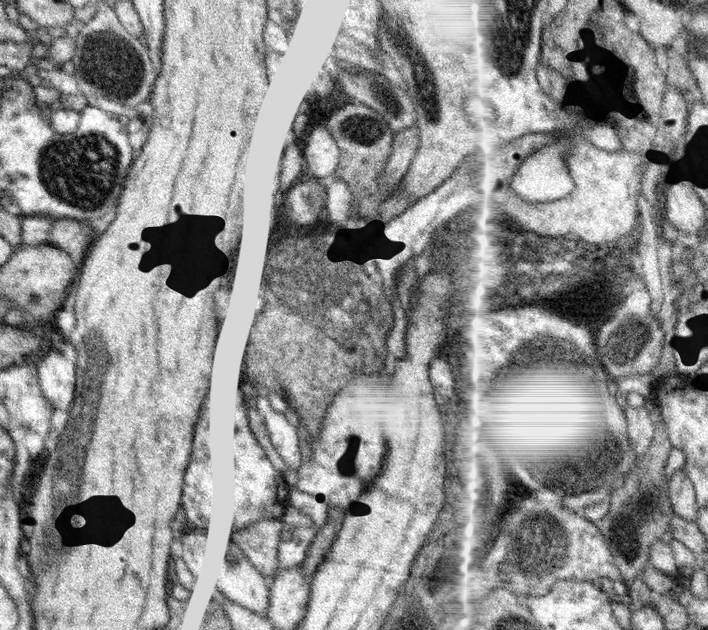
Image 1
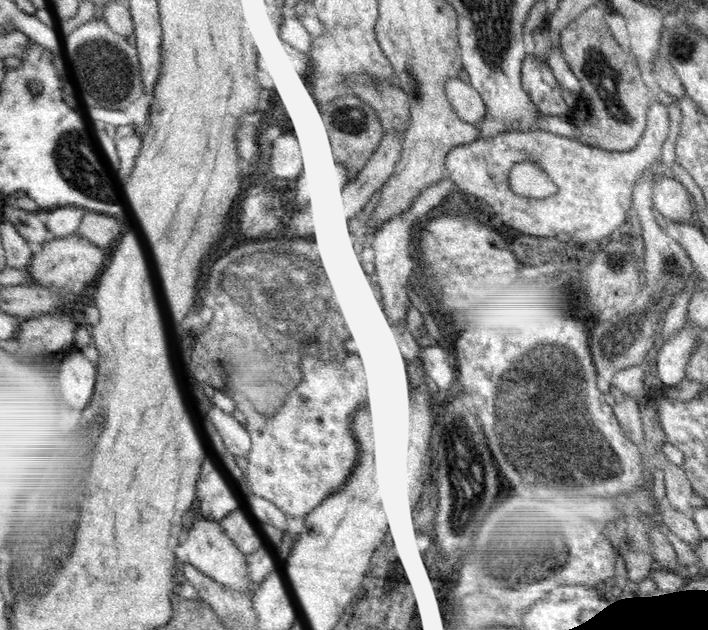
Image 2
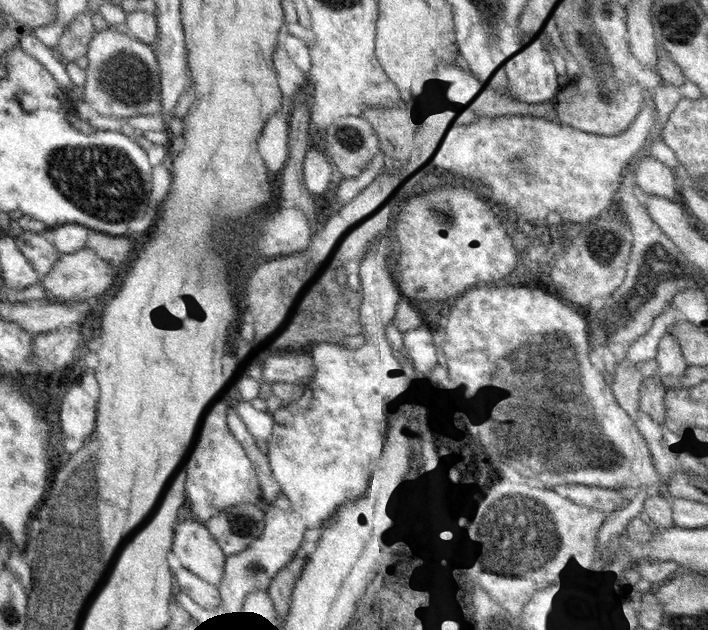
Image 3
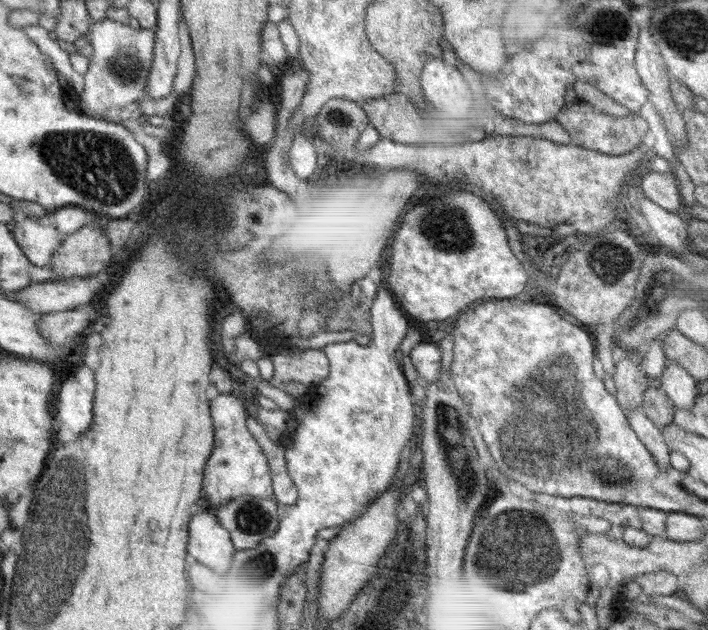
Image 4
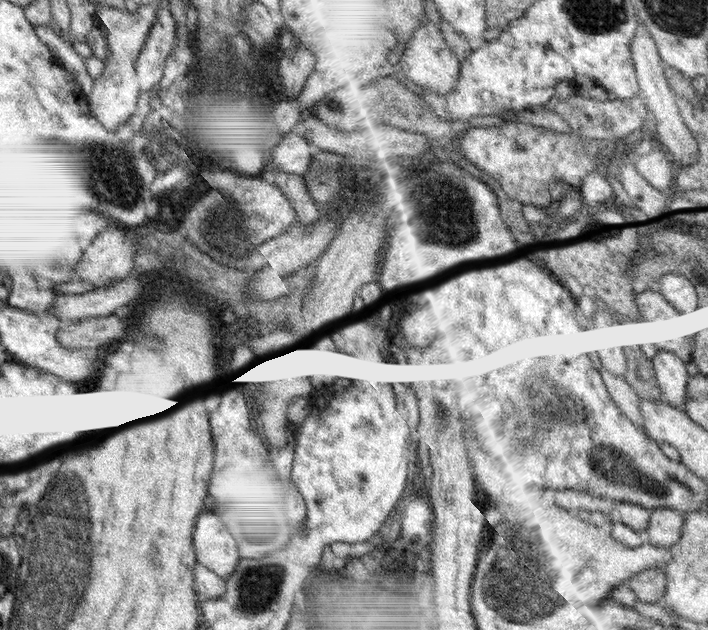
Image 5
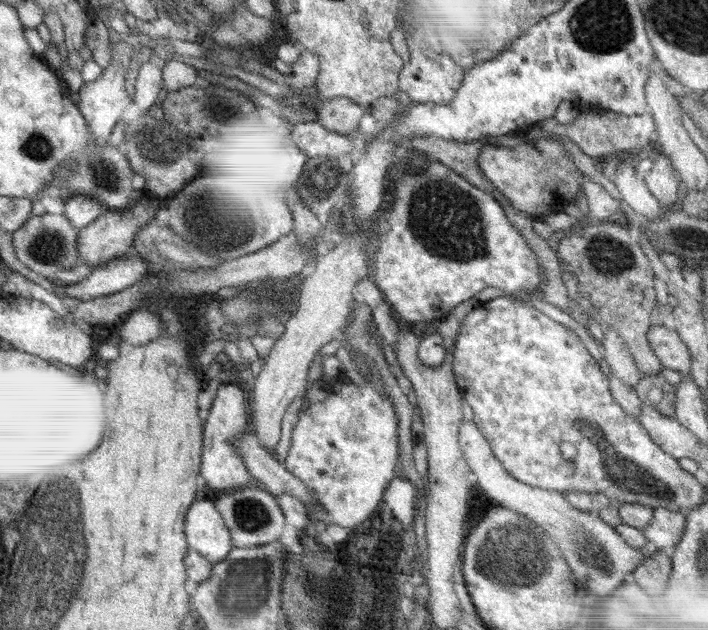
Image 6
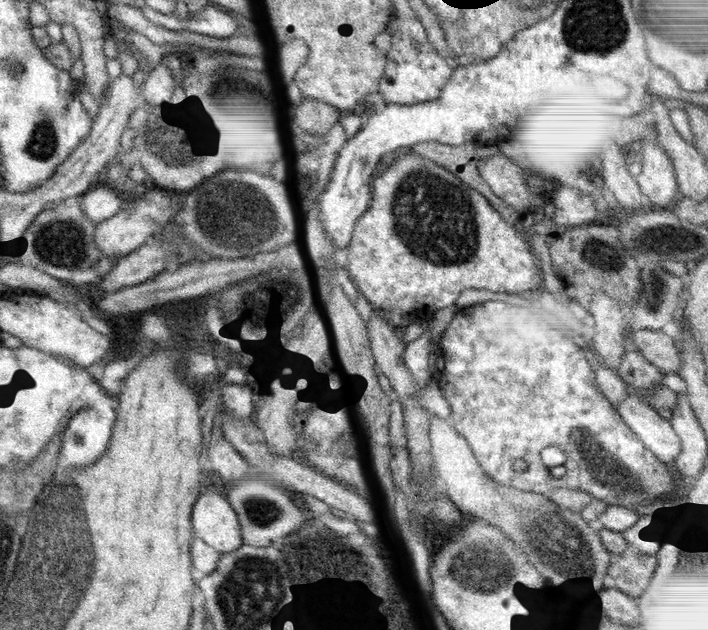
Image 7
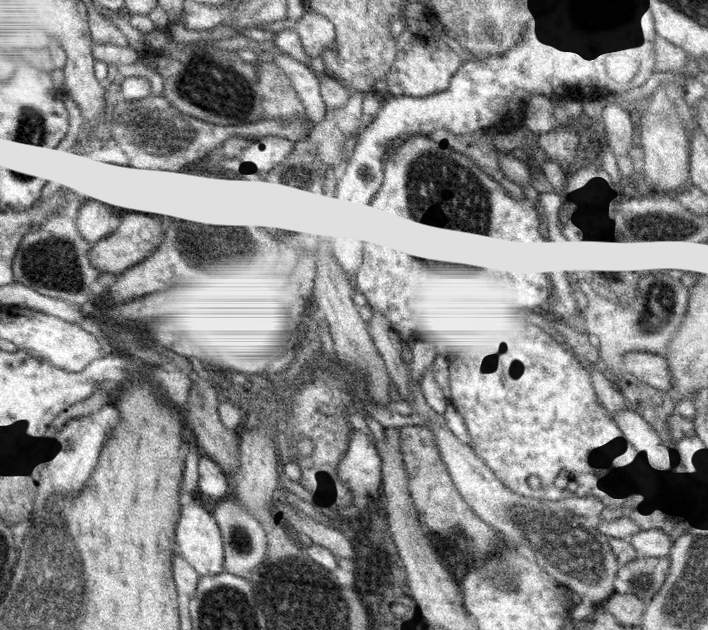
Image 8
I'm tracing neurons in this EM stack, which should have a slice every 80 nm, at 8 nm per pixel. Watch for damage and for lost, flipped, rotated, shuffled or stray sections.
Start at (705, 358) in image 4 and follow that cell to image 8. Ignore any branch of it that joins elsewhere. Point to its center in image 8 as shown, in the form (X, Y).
(654, 370)

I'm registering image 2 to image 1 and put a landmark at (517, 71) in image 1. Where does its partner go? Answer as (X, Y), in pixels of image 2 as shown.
(504, 71)

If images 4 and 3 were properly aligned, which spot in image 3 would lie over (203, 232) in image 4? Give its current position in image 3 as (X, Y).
(212, 251)

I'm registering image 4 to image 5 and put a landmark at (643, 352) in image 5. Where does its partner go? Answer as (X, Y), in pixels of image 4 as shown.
(657, 372)

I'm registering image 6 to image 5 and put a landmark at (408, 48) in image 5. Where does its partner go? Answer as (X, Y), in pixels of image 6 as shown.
(415, 67)

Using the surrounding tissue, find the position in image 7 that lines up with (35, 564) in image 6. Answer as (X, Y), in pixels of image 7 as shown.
(39, 563)

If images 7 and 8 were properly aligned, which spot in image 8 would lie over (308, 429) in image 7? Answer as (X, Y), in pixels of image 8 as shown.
(291, 456)

